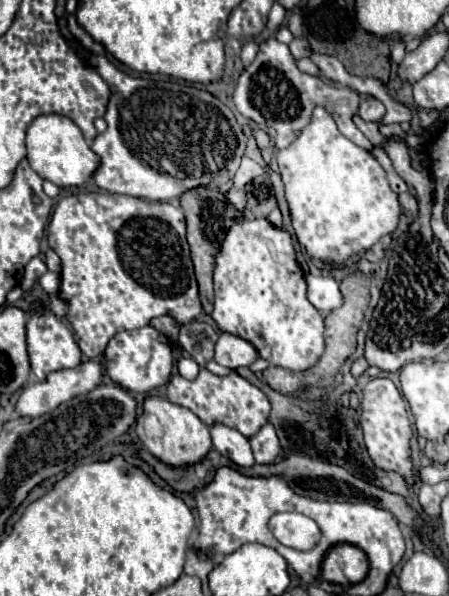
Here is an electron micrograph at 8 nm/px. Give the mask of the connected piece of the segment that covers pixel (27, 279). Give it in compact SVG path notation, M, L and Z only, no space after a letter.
M40 257L30 259L30 261L26 263L26 267L24 267L22 289L24 289L24 291L30 291L30 289L32 289L32 285L38 281L38 277L40 277L42 273L46 273L46 271L48 271L48 269L46 269L46 263L44 263Z

